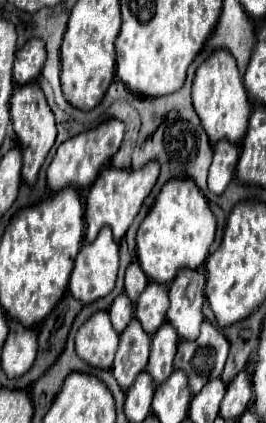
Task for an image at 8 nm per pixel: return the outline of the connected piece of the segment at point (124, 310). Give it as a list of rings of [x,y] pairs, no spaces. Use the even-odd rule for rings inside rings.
[[[120,293],[120,295],[114,299],[114,303],[112,303],[112,307],[110,307],[108,313],[110,313],[112,327],[114,327],[118,333],[122,333],[124,327],[130,323],[132,315],[134,315],[134,305],[132,305],[132,301],[128,299],[126,293]]]

